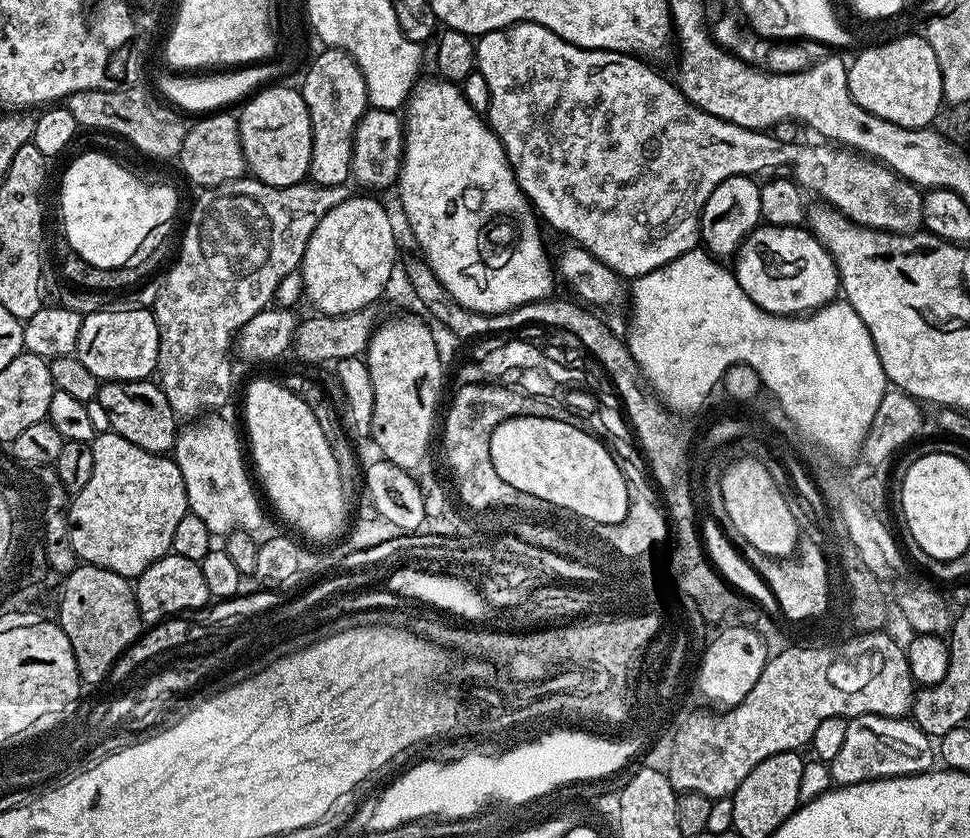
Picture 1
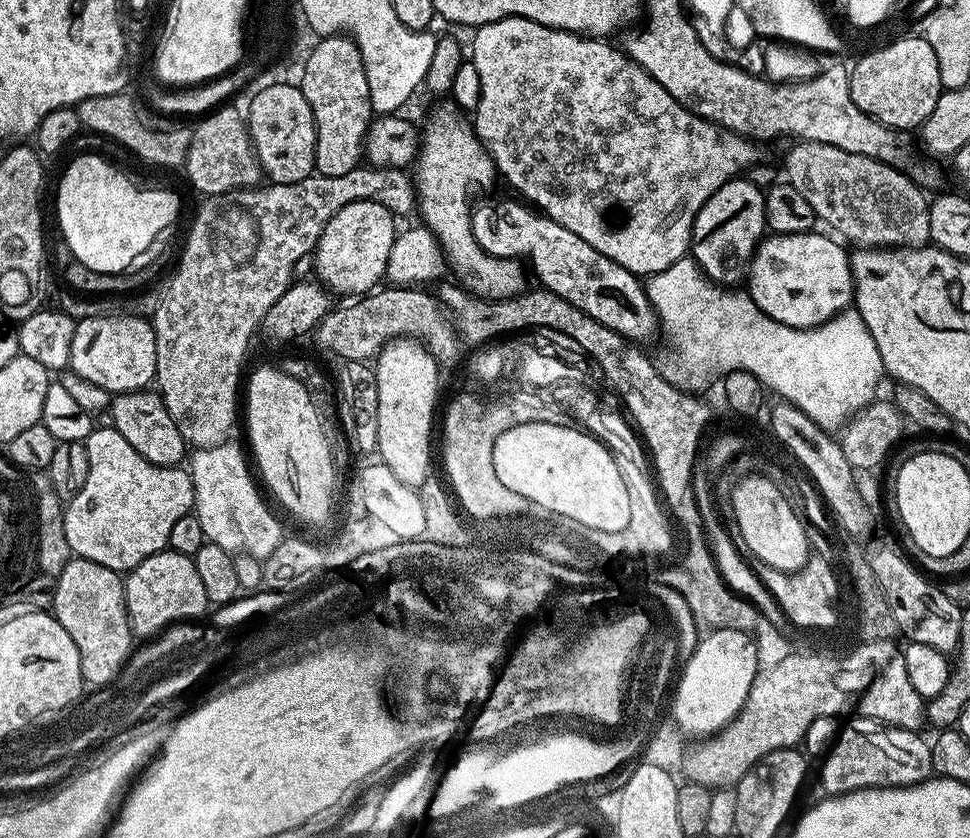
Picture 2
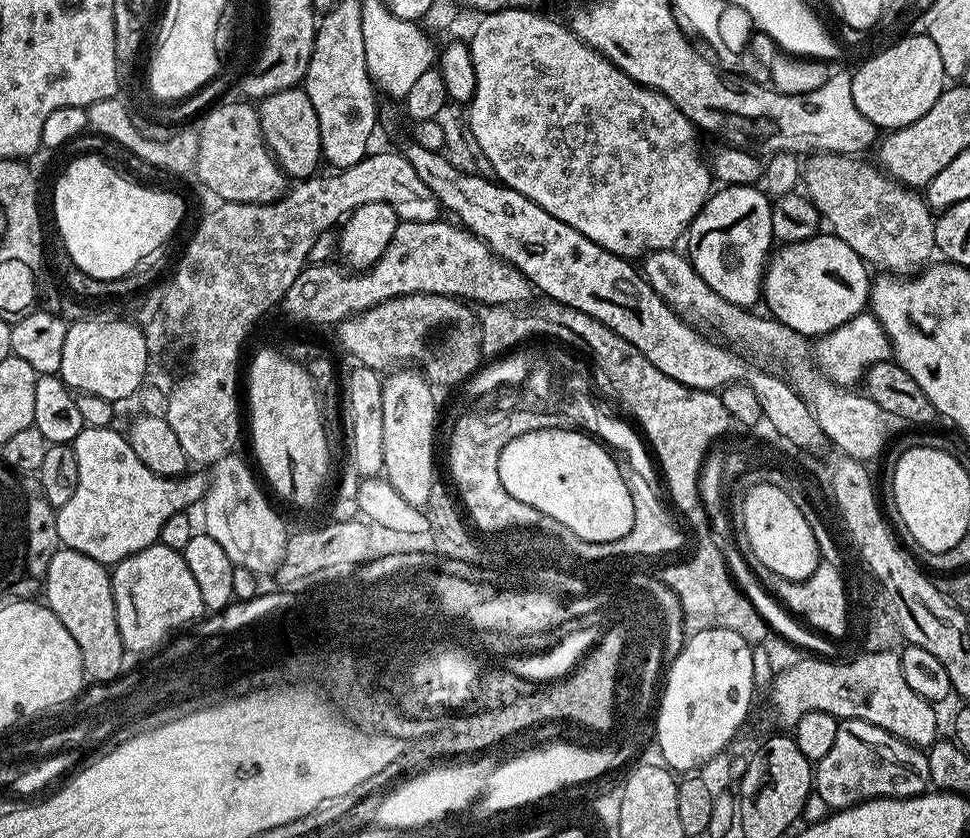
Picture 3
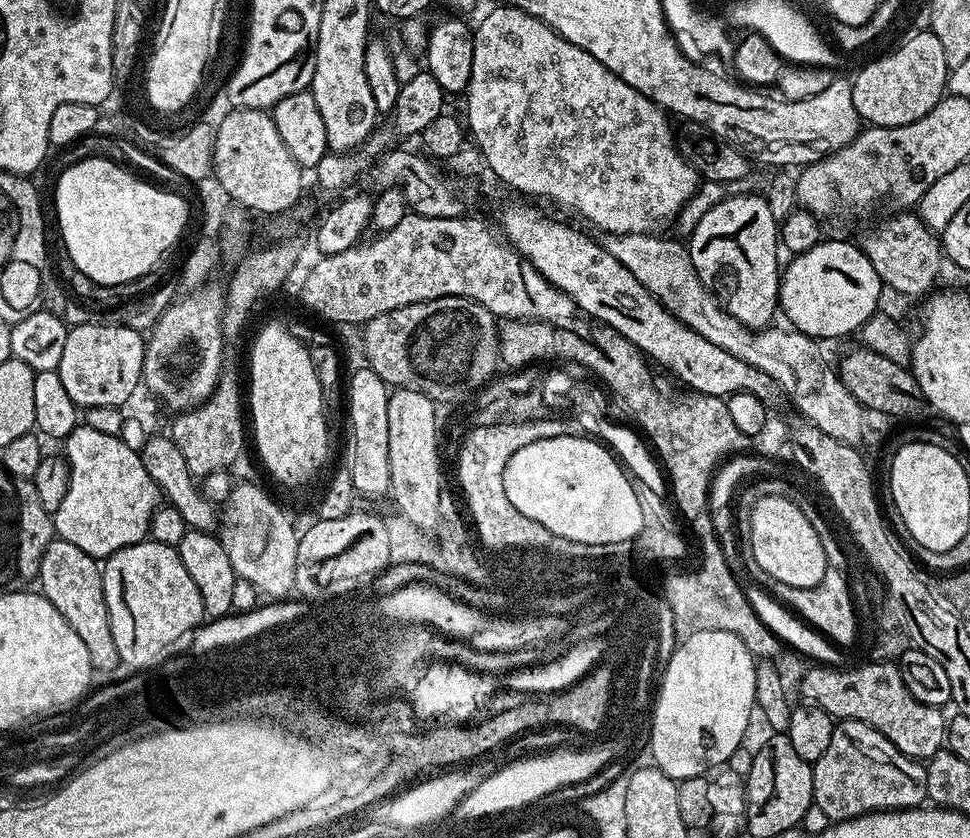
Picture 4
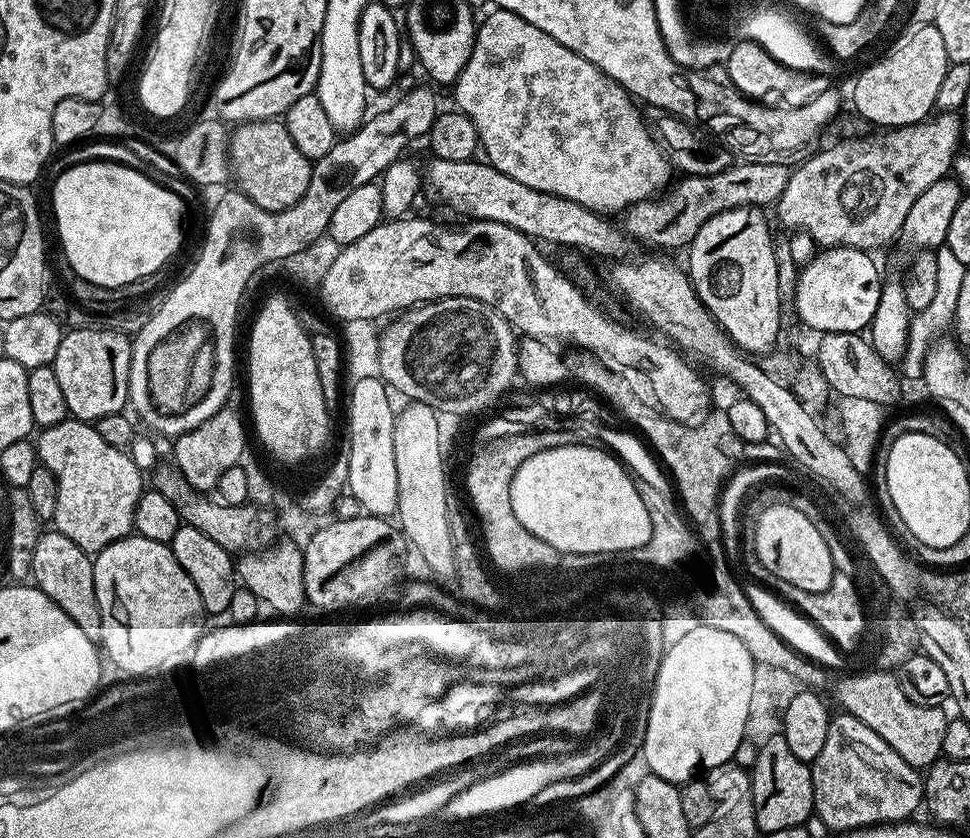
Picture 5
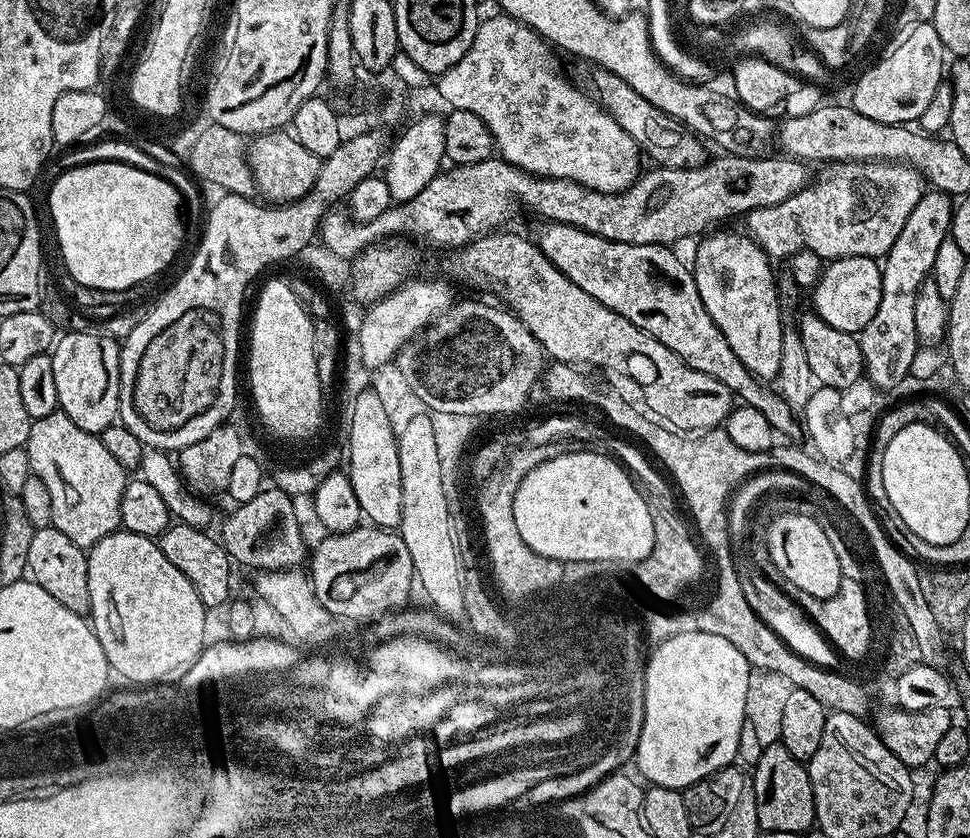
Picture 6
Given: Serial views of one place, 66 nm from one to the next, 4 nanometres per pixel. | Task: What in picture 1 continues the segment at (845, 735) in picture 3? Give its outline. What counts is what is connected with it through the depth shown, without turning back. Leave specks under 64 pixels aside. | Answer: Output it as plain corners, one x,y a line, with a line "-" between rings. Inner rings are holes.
864,712
848,720
846,739
842,741
837,756
830,761
830,768
835,783
840,786
895,776
913,776
933,771
934,744
911,719

